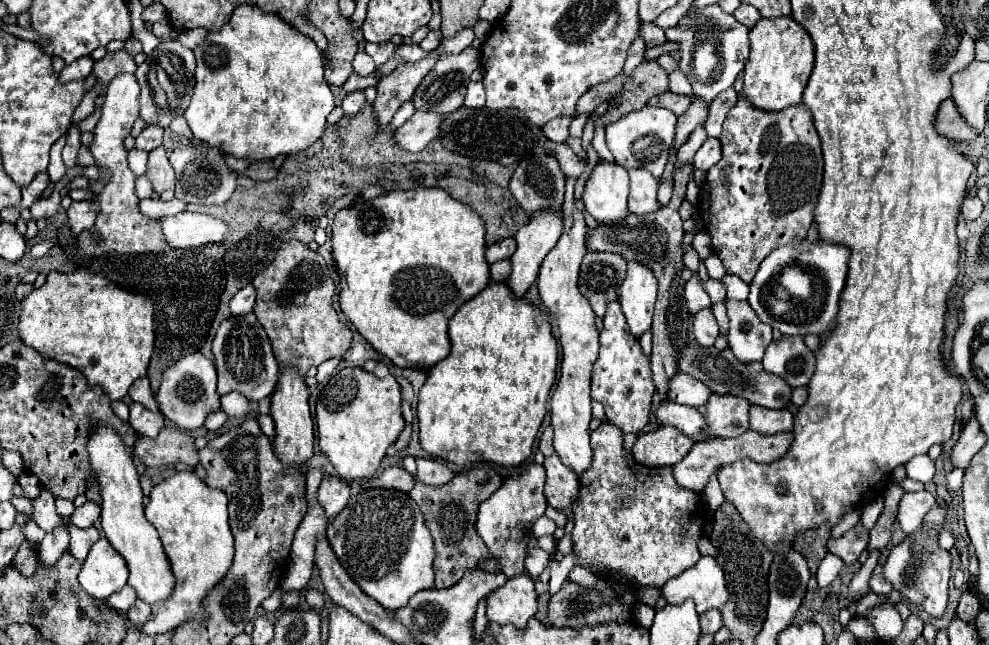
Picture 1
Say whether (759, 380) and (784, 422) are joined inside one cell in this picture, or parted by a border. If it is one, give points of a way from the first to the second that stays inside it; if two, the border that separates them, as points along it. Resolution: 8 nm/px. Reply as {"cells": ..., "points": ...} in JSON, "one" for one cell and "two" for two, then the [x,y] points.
{"cells":"two","points":[[751,405],[767,407],[768,409],[775,410],[788,408]]}

